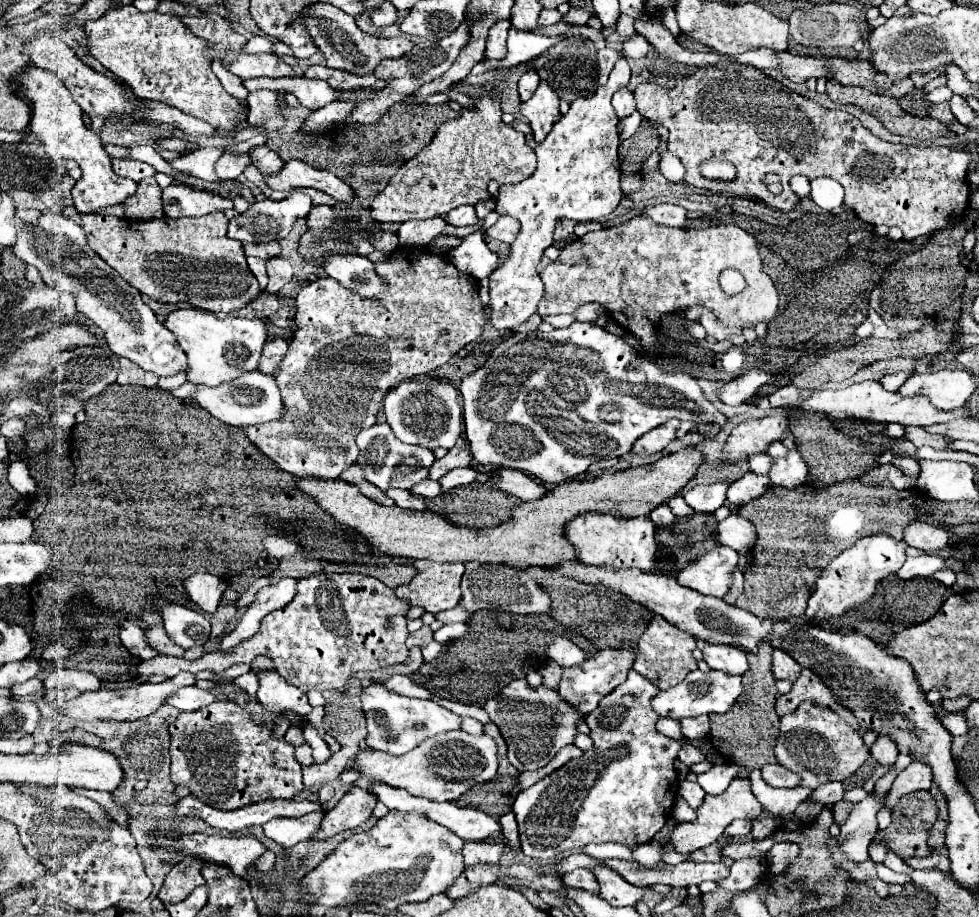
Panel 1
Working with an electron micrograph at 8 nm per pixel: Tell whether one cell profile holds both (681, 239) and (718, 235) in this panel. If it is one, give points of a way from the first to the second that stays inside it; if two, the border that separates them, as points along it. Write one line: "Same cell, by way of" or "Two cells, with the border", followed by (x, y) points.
Same cell, by way of (713, 241)

